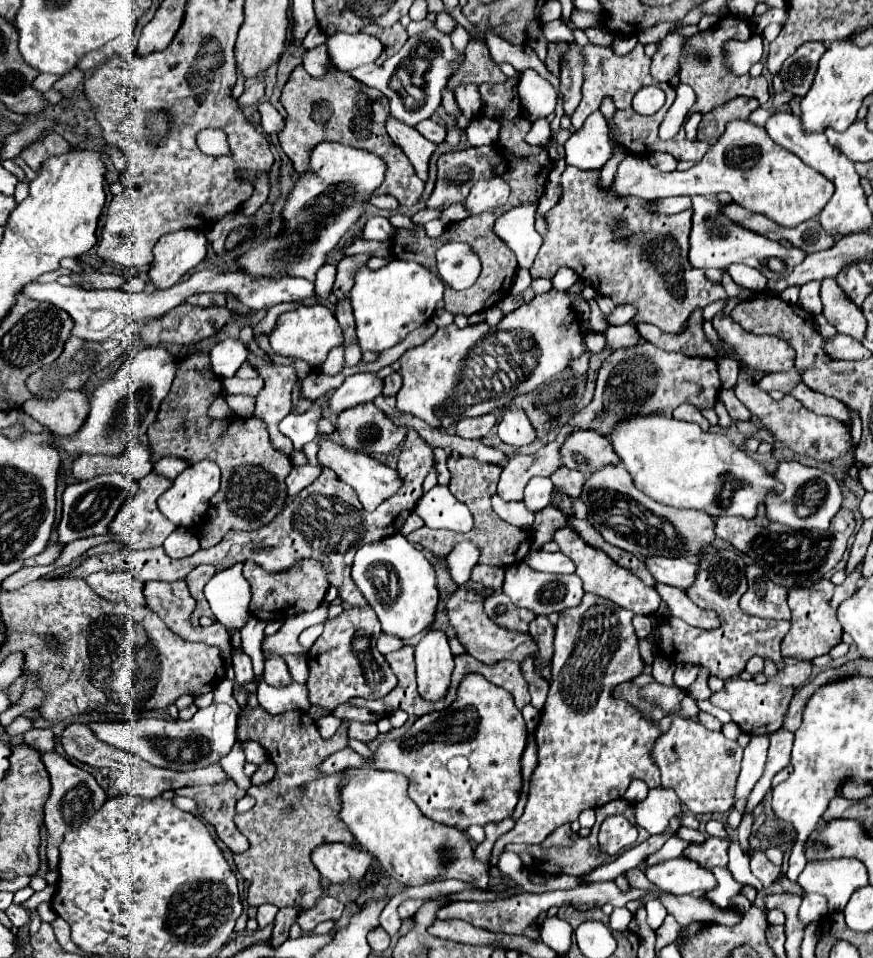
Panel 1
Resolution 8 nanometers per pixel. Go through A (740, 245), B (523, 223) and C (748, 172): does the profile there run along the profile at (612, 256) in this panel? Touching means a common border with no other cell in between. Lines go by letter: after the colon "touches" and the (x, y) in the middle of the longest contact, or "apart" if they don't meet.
A: touches (689, 243)
B: touches (537, 252)
C: touches (629, 195)

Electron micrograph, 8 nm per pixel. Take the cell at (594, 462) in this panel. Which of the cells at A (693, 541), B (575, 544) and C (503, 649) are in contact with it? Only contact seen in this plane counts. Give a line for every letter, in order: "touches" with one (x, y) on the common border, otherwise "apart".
A: touches (602, 466)
B: apart
C: apart

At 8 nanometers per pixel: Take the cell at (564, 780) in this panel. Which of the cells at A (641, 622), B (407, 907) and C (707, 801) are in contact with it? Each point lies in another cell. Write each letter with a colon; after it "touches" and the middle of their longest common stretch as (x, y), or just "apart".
A: touches (633, 627)
B: apart
C: touches (653, 761)

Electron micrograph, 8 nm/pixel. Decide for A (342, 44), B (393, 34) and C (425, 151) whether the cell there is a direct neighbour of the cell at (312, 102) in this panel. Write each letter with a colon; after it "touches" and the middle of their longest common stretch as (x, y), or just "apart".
A: touches (339, 69)
B: apart
C: touches (401, 150)

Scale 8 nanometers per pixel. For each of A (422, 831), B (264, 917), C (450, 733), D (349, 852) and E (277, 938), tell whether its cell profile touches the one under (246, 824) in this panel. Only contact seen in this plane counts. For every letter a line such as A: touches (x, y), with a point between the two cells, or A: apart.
A: touches (339, 807)
B: touches (269, 903)
C: touches (325, 758)
D: touches (320, 844)
E: touches (292, 905)

